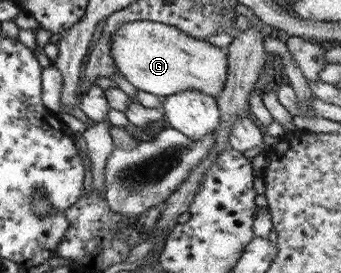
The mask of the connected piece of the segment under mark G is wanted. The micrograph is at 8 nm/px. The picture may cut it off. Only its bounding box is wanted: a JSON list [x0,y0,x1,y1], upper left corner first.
[110,20,228,98]

